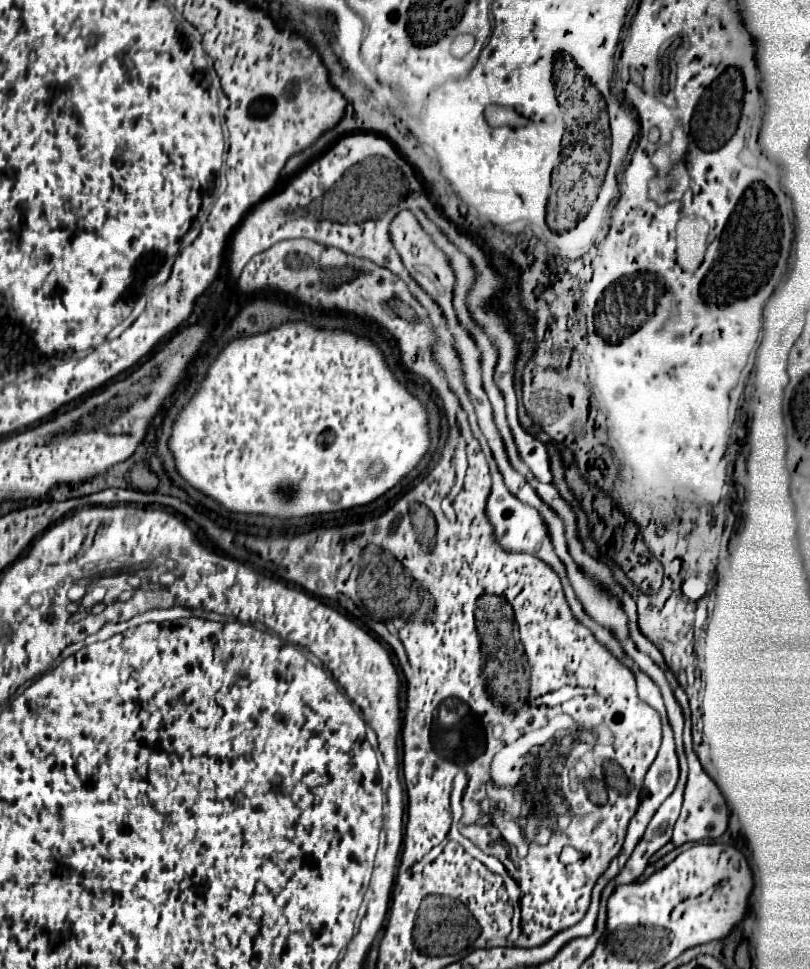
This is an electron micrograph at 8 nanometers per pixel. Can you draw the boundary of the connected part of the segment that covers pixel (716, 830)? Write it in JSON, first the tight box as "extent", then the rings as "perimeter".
{"extent":[672,716,728,846],"perimeter":[[[686,716],[686,730],[684,730],[684,750],[686,750],[686,758],[688,758],[688,782],[686,782],[686,790],[684,790],[684,804],[682,804],[680,816],[678,816],[676,826],[674,826],[674,834],[672,834],[672,844],[674,846],[680,846],[684,842],[698,842],[702,838],[718,839],[728,828],[726,802],[724,802],[718,786],[702,770],[702,766],[698,762],[698,756],[692,750],[692,736],[690,736],[688,716]]]}

